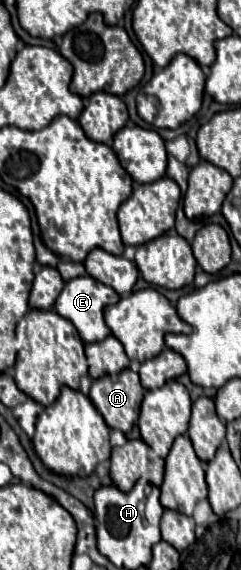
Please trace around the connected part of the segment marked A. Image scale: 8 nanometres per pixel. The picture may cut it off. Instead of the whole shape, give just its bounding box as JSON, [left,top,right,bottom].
[89,369,143,433]

